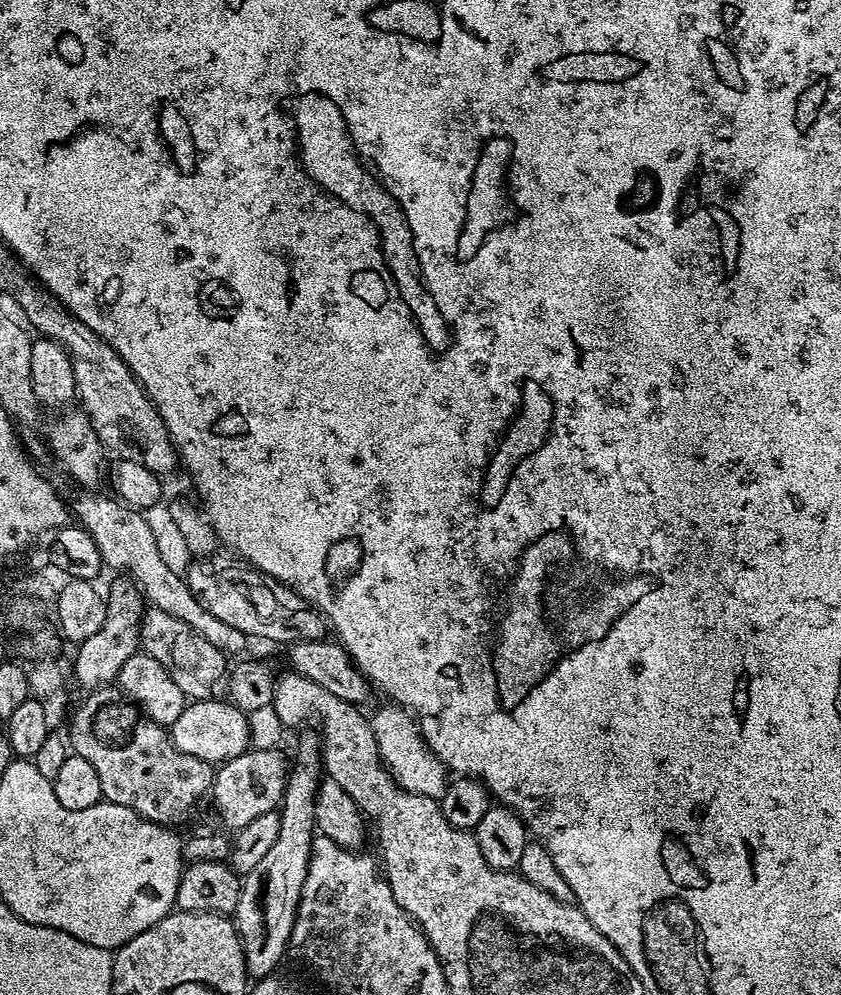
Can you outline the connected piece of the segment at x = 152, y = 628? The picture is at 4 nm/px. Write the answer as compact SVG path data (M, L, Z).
M149 607L144 613L144 618L140 622L140 648L150 658L154 658L166 670L166 674L170 674L178 685L178 690L182 690L185 699L188 700L205 700L211 699L215 692L214 690L225 681L228 673L228 656L214 646L202 634L196 632L186 622L178 620L171 614L166 614L166 610L158 610L154 607Z

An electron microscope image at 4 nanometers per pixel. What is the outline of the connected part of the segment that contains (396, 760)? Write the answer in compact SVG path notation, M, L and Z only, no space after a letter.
M394 702L385 703L385 708L380 708L376 713L371 713L370 719L377 738L378 750L383 762L392 773L396 783L406 789L407 792L422 794L424 797L430 797L435 800L441 799L448 785L448 771L440 759L429 750L427 742L420 734L420 726L417 717L409 712L407 708L401 708Z

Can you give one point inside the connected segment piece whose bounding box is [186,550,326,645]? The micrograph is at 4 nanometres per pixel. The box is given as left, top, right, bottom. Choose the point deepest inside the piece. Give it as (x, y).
(232, 589)

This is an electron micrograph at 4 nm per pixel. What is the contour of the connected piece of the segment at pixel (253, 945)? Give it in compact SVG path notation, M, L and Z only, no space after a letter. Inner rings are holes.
M314 731L304 732L296 744L296 764L288 770L288 782L284 785L284 799L278 809L280 829L274 846L266 850L262 862L254 866L242 880L240 897L234 913L236 933L244 947L244 965L252 978L273 975L289 947L296 911L302 898L302 886L306 882L308 862L316 826L316 792L322 779L321 737Z

